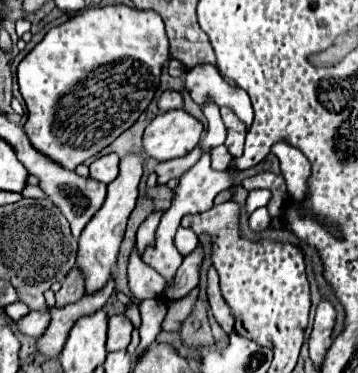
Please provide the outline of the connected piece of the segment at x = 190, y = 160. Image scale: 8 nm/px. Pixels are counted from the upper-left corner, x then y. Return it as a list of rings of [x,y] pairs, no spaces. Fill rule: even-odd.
[[[192,150],[190,154],[176,158],[176,160],[168,160],[168,162],[158,162],[154,172],[158,176],[158,184],[166,184],[170,178],[178,178],[180,174],[184,174],[188,168],[192,168],[200,158],[200,150]]]

